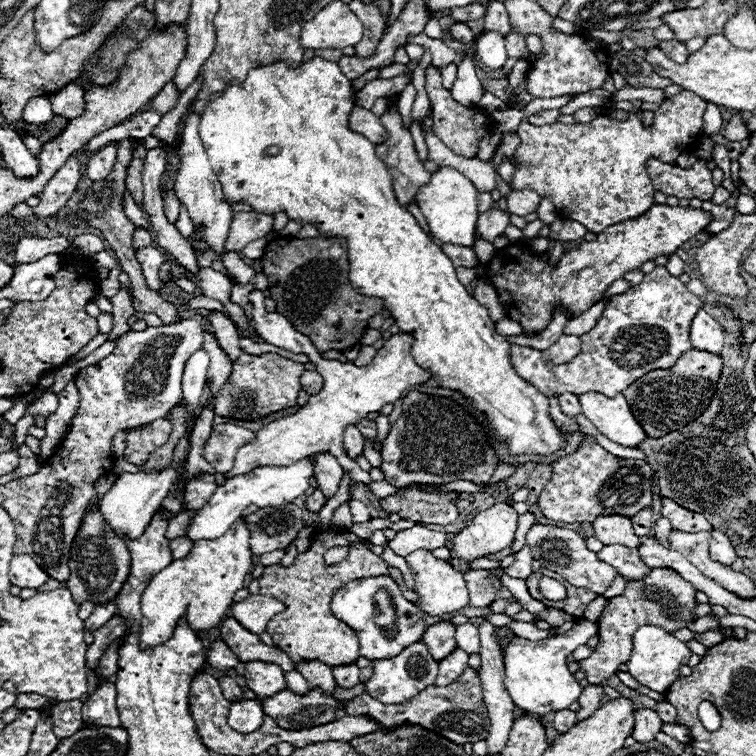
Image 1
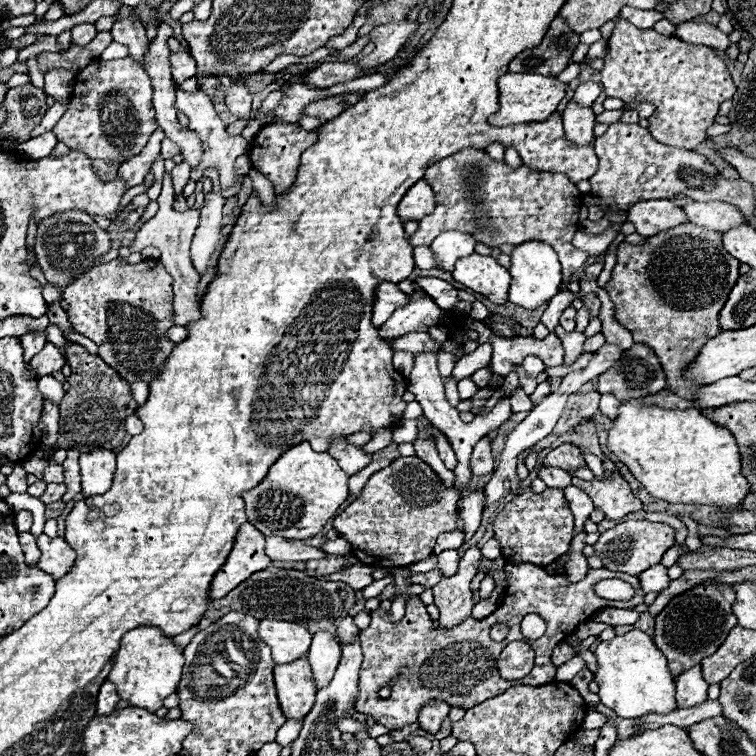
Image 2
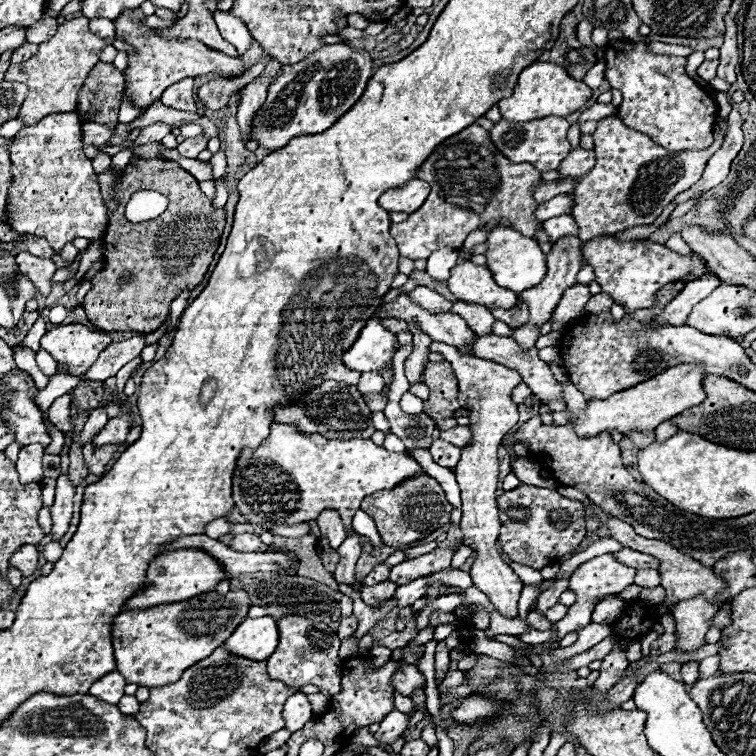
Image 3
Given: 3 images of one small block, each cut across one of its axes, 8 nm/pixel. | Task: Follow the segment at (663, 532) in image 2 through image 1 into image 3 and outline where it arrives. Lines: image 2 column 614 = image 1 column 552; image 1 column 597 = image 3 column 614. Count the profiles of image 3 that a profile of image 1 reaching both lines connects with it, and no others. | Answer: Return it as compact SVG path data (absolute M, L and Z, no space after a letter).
M602 554L602 556L596 556L596 558L580 564L576 568L576 572L570 576L570 590L576 592L576 604L572 604L570 612L560 622L555 623L555 629L559 633L558 638L564 638L568 633L576 632L580 628L588 626L590 624L590 614L594 610L594 602L592 600L608 596L608 594L622 592L624 588L634 584L634 576L636 576L636 568L620 564L616 560L616 556L612 556L612 554Z

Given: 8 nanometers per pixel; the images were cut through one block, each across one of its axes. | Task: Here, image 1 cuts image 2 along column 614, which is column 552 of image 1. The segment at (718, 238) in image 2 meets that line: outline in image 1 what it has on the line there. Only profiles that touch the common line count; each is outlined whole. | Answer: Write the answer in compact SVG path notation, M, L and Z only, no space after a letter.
M654 204L644 216L626 220L600 232L594 242L582 242L578 248L564 252L556 266L550 266L550 252L536 254L530 246L516 240L508 246L496 250L494 260L486 264L486 280L496 288L500 304L506 316L522 324L526 332L542 332L550 320L556 306L562 306L568 318L576 318L594 306L602 294L626 272L654 260L662 254L672 254L680 244L702 232L712 220L710 212L700 208L682 208Z

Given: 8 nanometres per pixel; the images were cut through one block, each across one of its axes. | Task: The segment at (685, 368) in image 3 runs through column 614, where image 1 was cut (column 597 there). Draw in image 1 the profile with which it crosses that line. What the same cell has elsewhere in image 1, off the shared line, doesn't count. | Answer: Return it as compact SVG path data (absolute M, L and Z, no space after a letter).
M588 392L578 396L582 414L598 428L600 434L610 438L616 444L622 446L636 446L642 440L646 440L644 430L640 424L636 424L636 418L632 416L632 410L622 394L608 398L598 392Z

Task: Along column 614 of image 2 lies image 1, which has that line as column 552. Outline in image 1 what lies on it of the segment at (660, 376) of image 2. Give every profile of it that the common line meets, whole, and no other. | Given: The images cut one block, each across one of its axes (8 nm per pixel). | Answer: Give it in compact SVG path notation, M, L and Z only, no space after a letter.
M656 266L652 272L648 272L644 276L644 280L638 286L632 286L628 292L612 298L612 302L608 304L606 312L596 322L596 326L580 336L582 338L582 352L576 358L572 358L568 364L558 364L558 366L556 364L544 364L540 350L534 350L528 346L518 346L518 344L512 344L512 348L510 348L512 364L524 380L532 382L546 396L552 396L552 394L560 396L564 392L572 392L576 396L586 394L586 392L600 392L600 394L612 398L612 396L624 392L624 388L628 388L632 382L636 382L646 372L656 370L656 368L674 366L676 360L686 350L692 348L690 324L702 306L704 306L702 300L696 294L692 294L684 282L680 282L676 276L672 276L666 270L666 266Z

